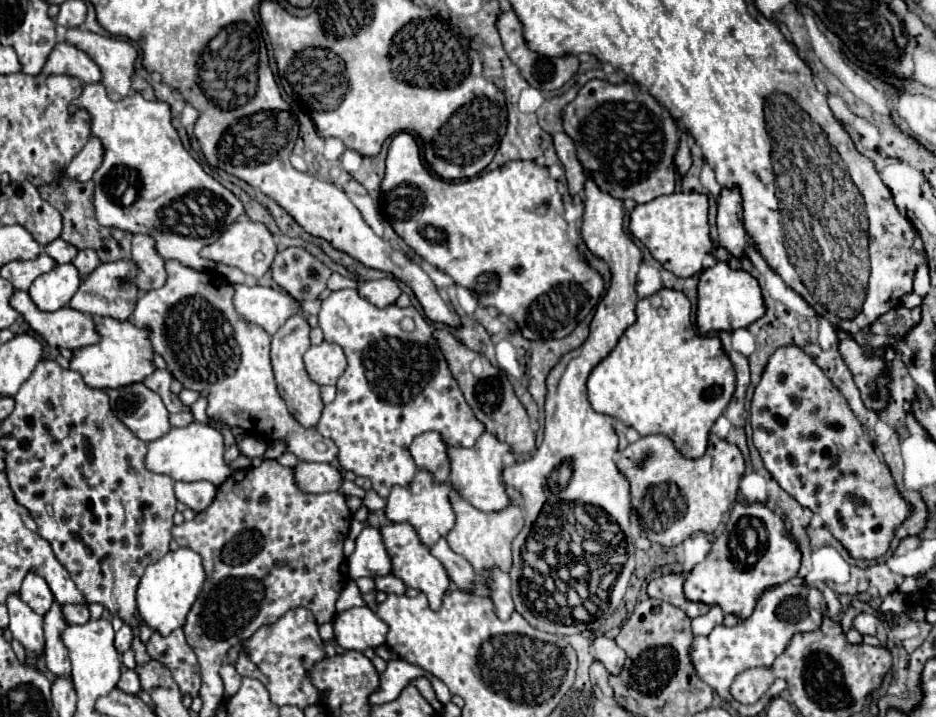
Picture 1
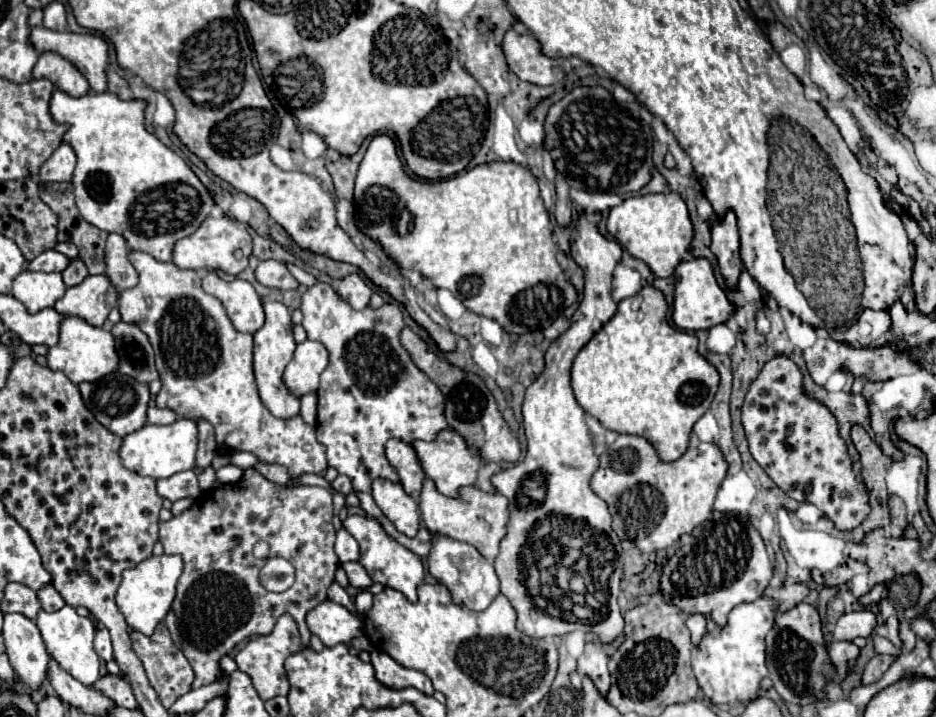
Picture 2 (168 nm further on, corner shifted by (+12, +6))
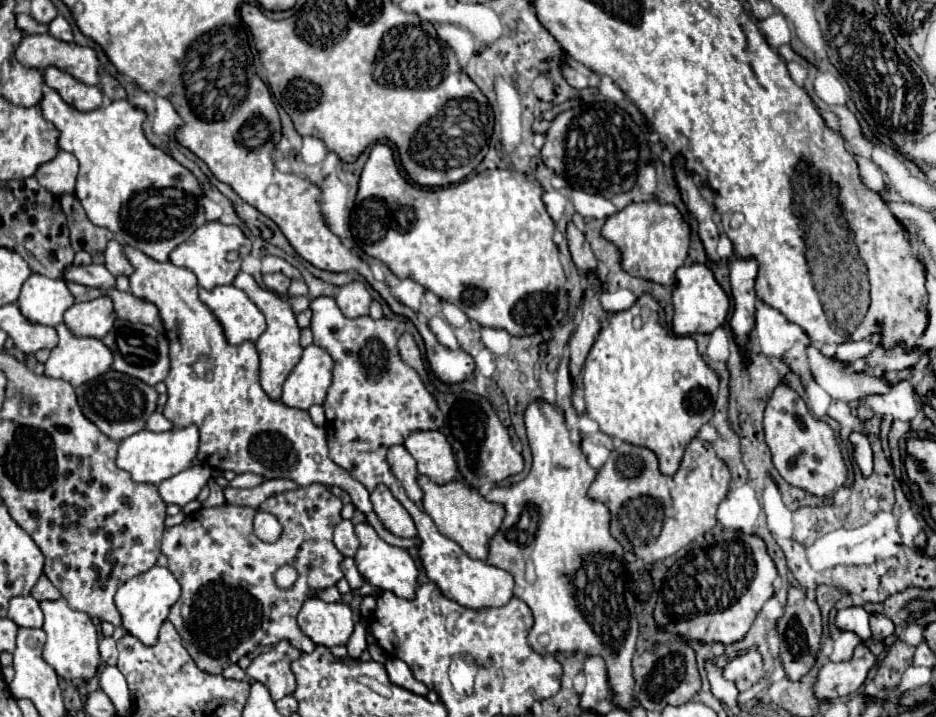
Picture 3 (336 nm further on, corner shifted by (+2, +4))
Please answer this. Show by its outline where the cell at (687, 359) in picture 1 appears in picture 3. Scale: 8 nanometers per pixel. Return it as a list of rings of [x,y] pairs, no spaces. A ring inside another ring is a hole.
[[[644,294],[628,310],[616,312],[610,324],[600,330],[592,350],[588,352],[582,388],[586,400],[586,412],[598,422],[600,430],[612,438],[624,442],[646,446],[660,458],[662,474],[672,476],[684,456],[686,446],[696,438],[702,424],[710,422],[714,416],[714,404],[718,396],[718,374],[702,360],[698,354],[696,340],[690,336],[676,336],[666,326],[664,308],[652,294]]]

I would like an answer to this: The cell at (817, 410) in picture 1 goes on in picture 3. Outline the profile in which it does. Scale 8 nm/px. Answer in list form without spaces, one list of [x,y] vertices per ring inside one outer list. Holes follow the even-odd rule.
[[[784,382],[774,388],[766,404],[764,440],[770,448],[776,470],[788,484],[818,498],[832,496],[836,490],[842,488],[842,484],[846,484],[848,468],[842,458],[834,430],[824,420],[814,418],[800,394],[788,388],[788,384]]]

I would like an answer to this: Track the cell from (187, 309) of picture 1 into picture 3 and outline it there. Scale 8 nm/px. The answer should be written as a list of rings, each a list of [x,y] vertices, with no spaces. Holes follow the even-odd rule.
[[[124,246],[124,252],[136,268],[130,276],[132,294],[156,304],[160,320],[164,320],[164,328],[168,328],[170,372],[164,380],[168,386],[164,416],[174,428],[184,428],[192,422],[200,428],[198,462],[218,470],[234,470],[236,474],[256,472],[266,480],[292,478],[300,486],[314,482],[328,488],[340,486],[350,494],[352,504],[366,514],[368,524],[374,526],[382,540],[400,548],[410,548],[412,544],[418,548],[418,538],[406,540],[392,536],[392,532],[380,524],[370,502],[370,492],[328,458],[326,430],[316,426],[308,412],[298,412],[298,408],[288,408],[266,396],[258,382],[258,350],[254,342],[234,346],[224,340],[220,320],[216,320],[212,310],[198,298],[196,276],[172,262],[152,260],[132,246]]]

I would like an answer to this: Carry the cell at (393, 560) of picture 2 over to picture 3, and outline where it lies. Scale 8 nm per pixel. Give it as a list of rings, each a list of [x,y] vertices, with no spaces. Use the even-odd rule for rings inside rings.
[[[368,522],[356,524],[356,536],[360,538],[360,548],[358,548],[358,554],[354,556],[354,562],[360,570],[360,574],[380,590],[390,590],[400,598],[412,600],[412,596],[416,596],[420,570],[418,570],[414,558],[408,554],[408,550],[386,544]]]

